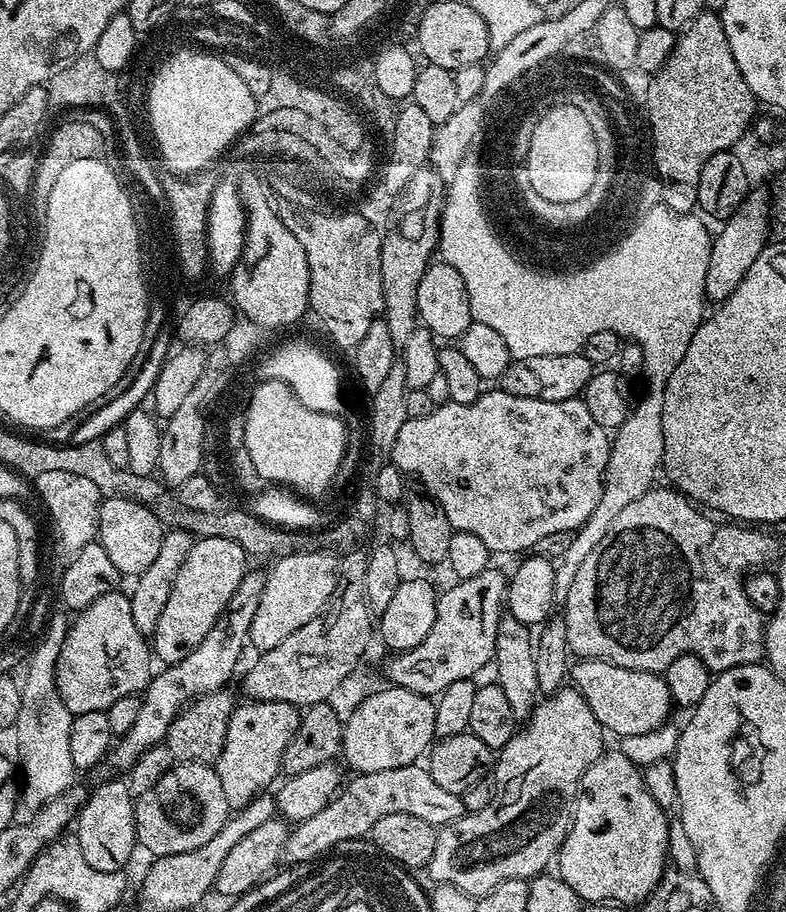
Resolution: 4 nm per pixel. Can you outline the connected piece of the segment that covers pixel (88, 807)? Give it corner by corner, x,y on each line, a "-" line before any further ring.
123,779
100,784
80,805
74,821
74,835
82,846
82,854
94,870
124,872
132,851
137,851
136,806
127,783

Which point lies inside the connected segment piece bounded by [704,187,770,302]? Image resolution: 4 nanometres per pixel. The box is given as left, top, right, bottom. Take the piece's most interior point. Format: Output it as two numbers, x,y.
742,237

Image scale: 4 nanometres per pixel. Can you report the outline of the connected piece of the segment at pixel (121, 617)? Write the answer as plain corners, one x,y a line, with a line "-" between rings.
117,590
94,598
68,625
56,663
56,689
73,716
107,712
118,698
143,693
154,675
149,641
134,626
128,596
122,593

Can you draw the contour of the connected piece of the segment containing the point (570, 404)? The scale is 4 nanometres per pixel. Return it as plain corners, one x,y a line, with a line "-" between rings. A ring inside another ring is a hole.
485,390
480,393
480,397
469,404
453,404
451,402
433,407
426,418
410,418
402,426
398,438
394,438
394,446
390,453
390,463
398,471
403,472
405,477
412,478
416,475
419,483
425,492
429,492
446,510
446,518
450,518
453,529
458,532
469,532
474,534
474,538
482,538
486,542
489,553
496,552
520,552
527,553
532,550
536,542
548,534
561,532
571,533
577,528
581,528
590,514
594,514
594,506
604,493
604,475
608,469
608,453
610,447
609,429
598,426
594,422
590,410
586,410
583,399
577,398
566,402
542,402
538,398
518,398
518,394
506,394
502,390
-
476,508
492,508
492,516
476,516

